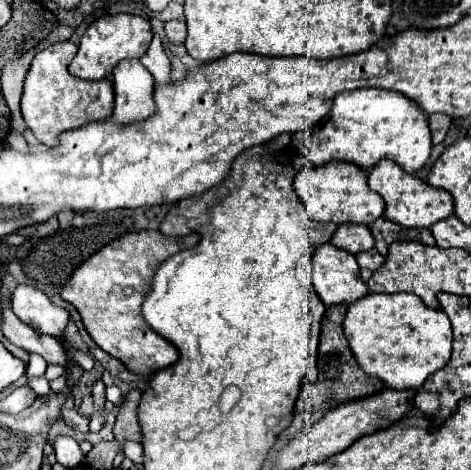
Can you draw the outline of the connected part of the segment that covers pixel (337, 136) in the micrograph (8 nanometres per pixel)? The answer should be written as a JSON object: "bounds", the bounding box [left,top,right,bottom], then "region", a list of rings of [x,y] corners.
{"bounds":[300,89,430,173],"region":[[[360,89],[336,95],[334,107],[326,121],[314,133],[300,133],[302,145],[308,149],[308,159],[314,165],[328,165],[332,161],[352,163],[362,171],[370,171],[378,161],[390,159],[406,173],[420,171],[430,157],[430,129],[428,115],[410,99],[394,91]]]}

